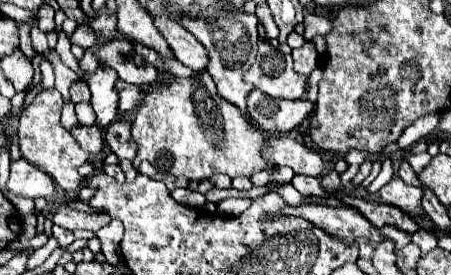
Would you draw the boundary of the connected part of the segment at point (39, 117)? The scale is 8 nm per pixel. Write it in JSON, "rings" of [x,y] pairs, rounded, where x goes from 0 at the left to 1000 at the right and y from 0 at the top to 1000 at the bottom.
{"rings":[[[109,324],[86,338],[60,389],[55,411],[42,425],[42,542],[47,571],[64,585],[69,600],[86,607],[91,622],[109,629],[109,644],[140,687],[140,695],[166,695],[188,673],[188,651],[171,629],[171,607],[197,585],[197,556],[184,549],[166,498],[135,455],[131,411],[135,411],[140,353],[131,331]]]}

